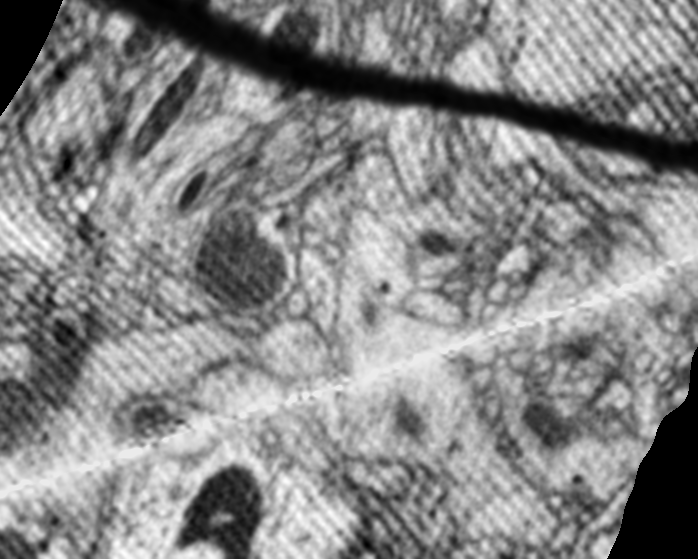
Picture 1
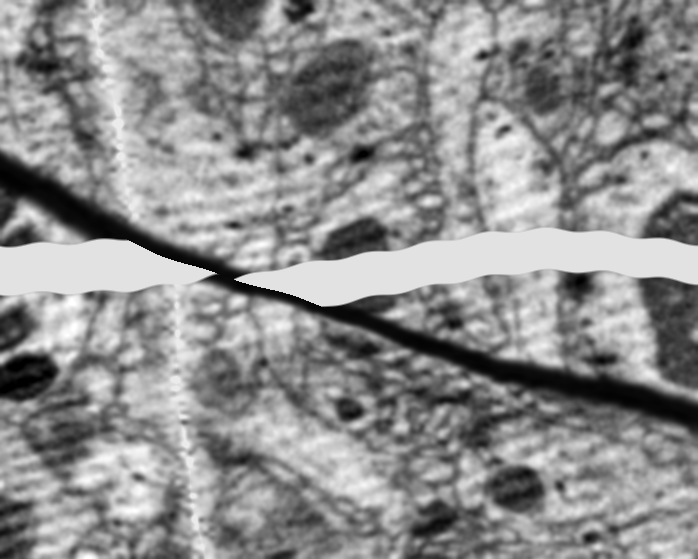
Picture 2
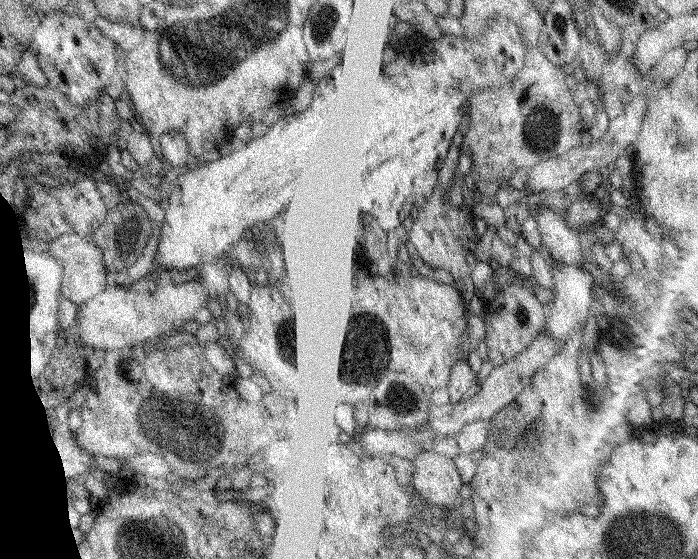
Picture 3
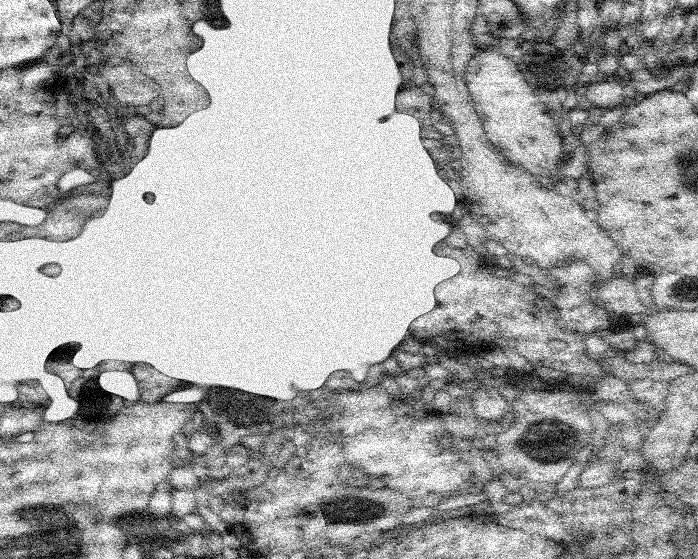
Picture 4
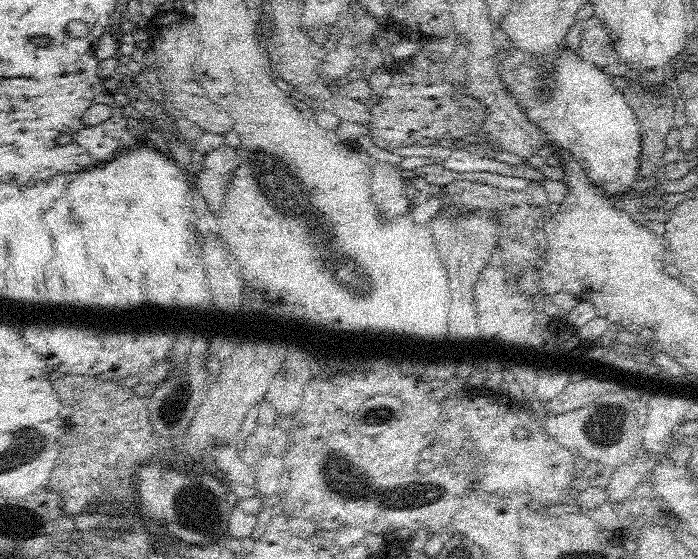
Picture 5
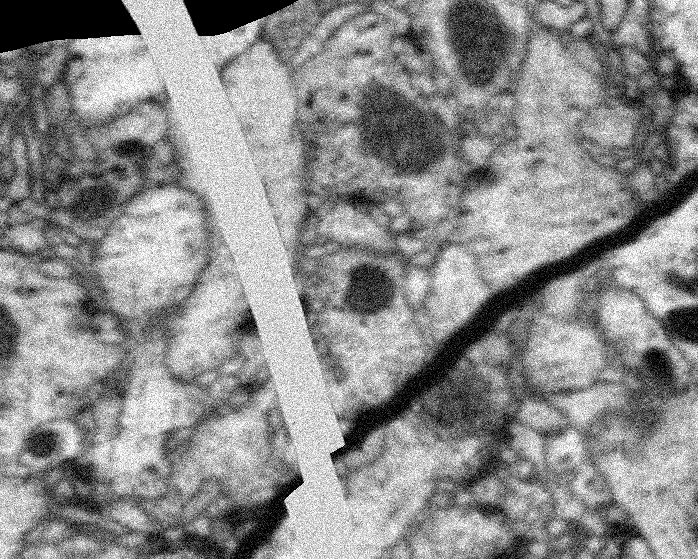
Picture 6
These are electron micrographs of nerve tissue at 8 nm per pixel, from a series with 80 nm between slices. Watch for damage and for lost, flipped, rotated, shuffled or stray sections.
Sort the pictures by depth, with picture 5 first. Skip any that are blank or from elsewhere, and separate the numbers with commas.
5, 1, 4, 6, 2, 3

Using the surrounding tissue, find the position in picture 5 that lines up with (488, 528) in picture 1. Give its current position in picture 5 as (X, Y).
(201, 52)

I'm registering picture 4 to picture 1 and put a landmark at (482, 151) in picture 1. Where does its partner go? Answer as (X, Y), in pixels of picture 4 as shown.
(473, 202)

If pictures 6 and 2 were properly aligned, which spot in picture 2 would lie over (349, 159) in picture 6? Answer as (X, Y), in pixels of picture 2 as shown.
(384, 112)

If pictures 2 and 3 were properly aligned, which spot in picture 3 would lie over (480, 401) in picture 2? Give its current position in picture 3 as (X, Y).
(466, 193)

